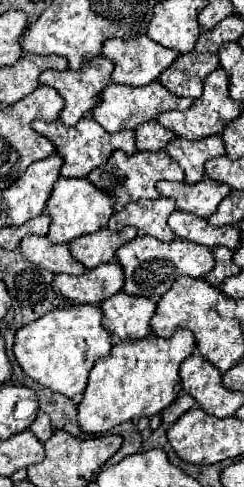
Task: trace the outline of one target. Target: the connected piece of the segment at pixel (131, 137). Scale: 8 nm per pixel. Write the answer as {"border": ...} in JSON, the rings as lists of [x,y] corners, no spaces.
{"border":[[[84,116],[76,126],[64,126],[60,120],[56,120],[56,122],[36,120],[32,126],[34,126],[36,132],[46,136],[50,142],[54,142],[58,154],[64,158],[64,166],[62,166],[62,176],[64,178],[86,178],[88,172],[92,172],[100,164],[106,164],[108,156],[114,150],[124,150],[126,154],[136,152],[136,132],[134,130],[124,130],[124,132],[118,132],[118,134],[110,134],[90,116]]]}

